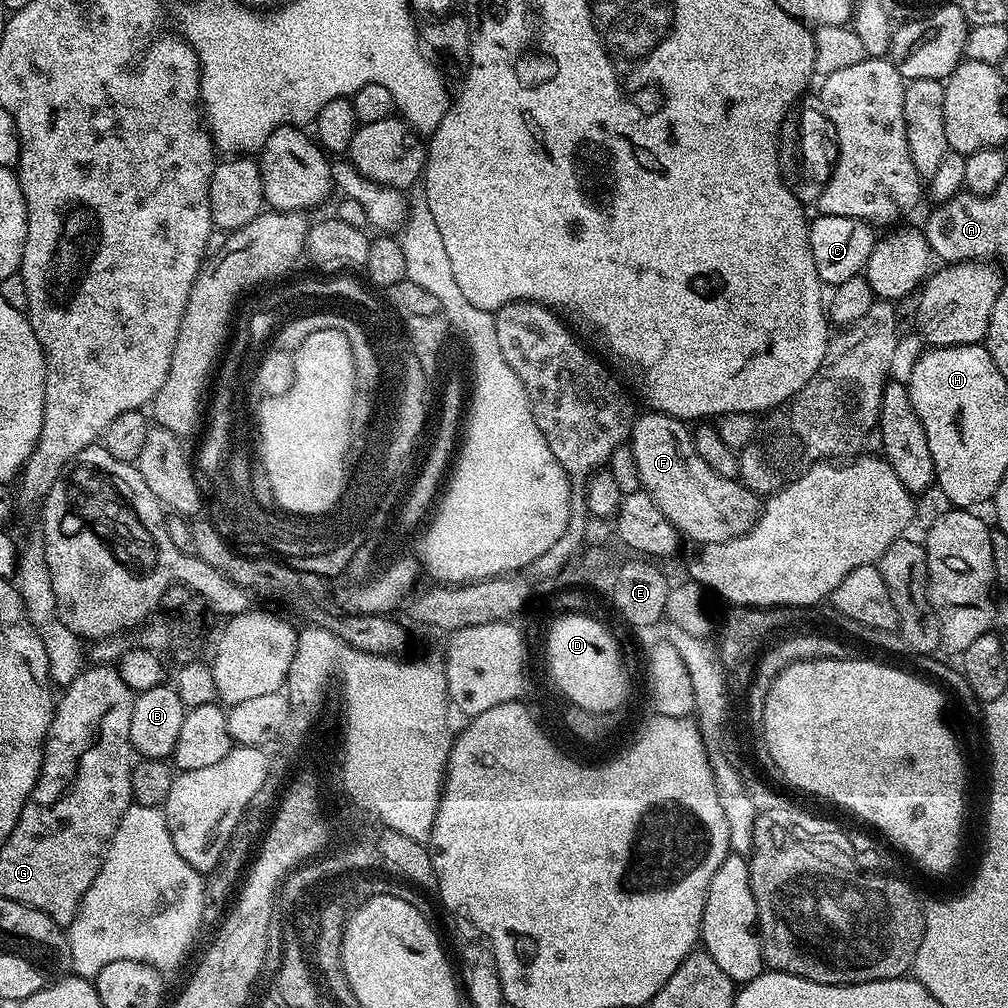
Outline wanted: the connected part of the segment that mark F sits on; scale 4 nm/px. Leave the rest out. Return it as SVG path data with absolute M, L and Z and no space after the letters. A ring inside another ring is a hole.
M655 410L645 413L645 416L635 417L630 433L640 487L676 527L677 533L703 546L721 544L749 532L758 515L755 492L744 487L739 479L712 472L710 466L702 462L685 421Z

